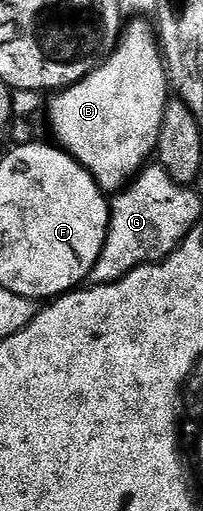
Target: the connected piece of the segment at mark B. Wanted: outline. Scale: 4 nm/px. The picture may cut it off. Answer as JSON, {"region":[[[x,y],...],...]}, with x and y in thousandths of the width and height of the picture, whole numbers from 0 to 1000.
{"region":[[[665,33],[665,37],[621,47],[611,51],[591,70],[586,82],[562,100],[547,102],[542,108],[527,110],[522,115],[507,117],[488,129],[463,131],[463,135],[419,149],[419,153],[389,160],[360,164],[350,170],[320,170],[305,178],[286,180],[266,188],[271,194],[246,196],[241,202],[241,217],[251,209],[251,256],[271,262],[266,278],[286,282],[286,286],[305,288],[330,301],[355,303],[384,319],[424,327],[429,337],[448,342],[463,342],[468,352],[488,356],[488,364],[507,368],[512,376],[527,378],[581,378],[606,372],[611,366],[626,364],[631,358],[645,356],[655,344],[729,317],[724,311],[768,301],[778,284],[783,284],[783,254],[793,252],[793,237],[813,229],[813,213],[823,211],[833,200],[833,157],[823,151],[823,125],[803,121],[803,104],[783,90],[783,80],[773,74],[773,61],[759,51],[744,53],[719,45],[719,35],[704,33]]]}

